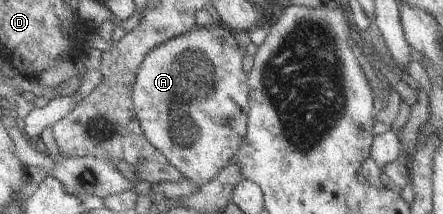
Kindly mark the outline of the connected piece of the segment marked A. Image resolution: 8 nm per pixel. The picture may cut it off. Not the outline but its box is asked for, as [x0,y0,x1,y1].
[135,24,249,187]

